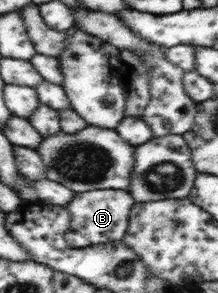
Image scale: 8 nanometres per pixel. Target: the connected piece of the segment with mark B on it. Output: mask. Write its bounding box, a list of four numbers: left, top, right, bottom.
[64,189,134,248]

